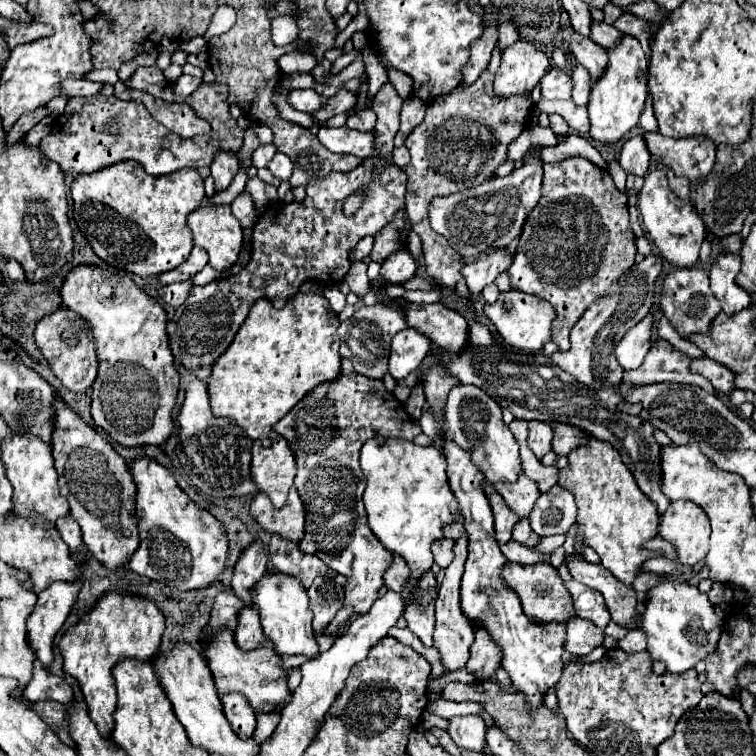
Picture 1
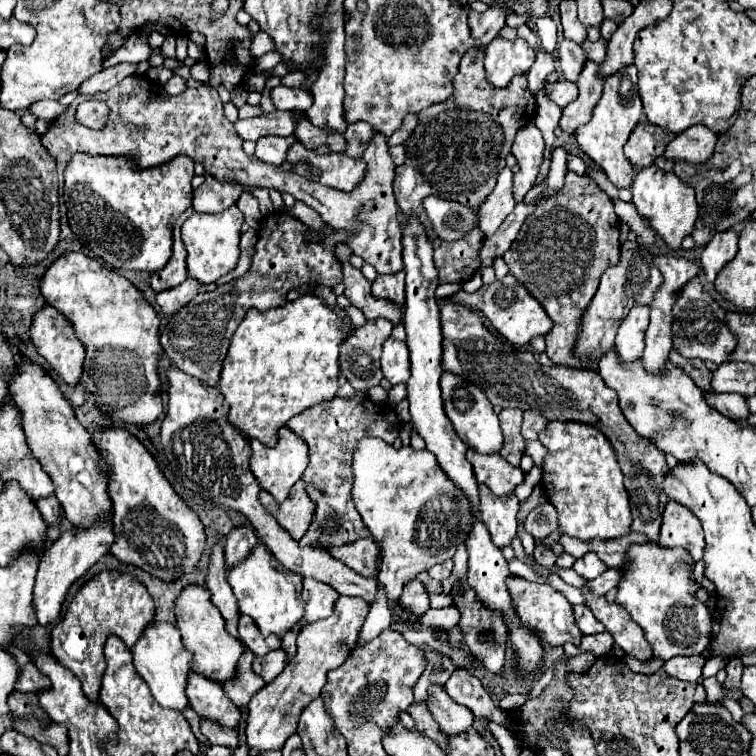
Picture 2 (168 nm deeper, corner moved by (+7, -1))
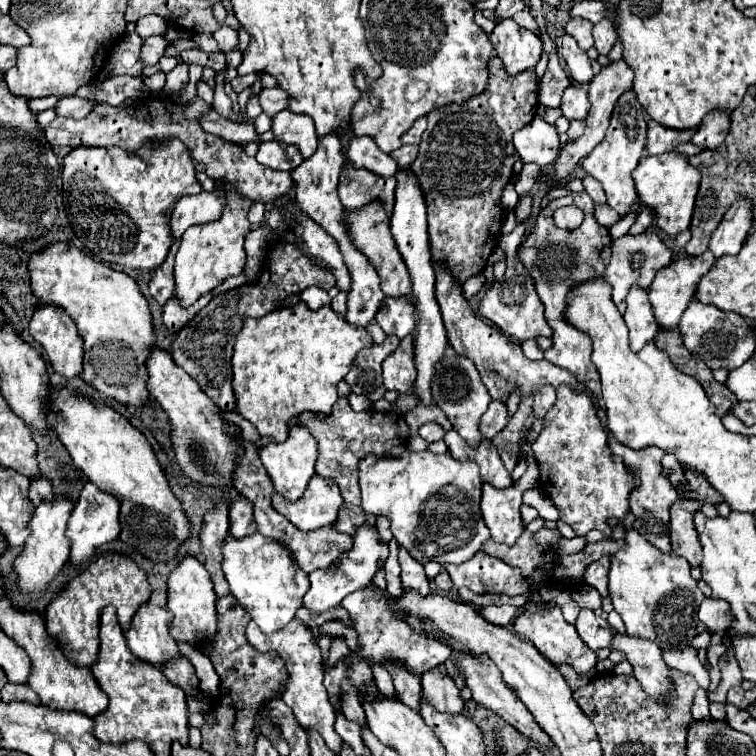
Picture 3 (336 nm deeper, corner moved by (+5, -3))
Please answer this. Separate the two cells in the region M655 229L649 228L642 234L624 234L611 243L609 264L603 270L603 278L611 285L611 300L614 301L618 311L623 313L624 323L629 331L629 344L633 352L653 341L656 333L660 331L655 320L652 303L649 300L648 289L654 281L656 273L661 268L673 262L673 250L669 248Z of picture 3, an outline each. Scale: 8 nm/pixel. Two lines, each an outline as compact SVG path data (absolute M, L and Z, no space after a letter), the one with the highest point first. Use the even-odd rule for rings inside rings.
M649 228L642 234L627 233L622 238L612 240L610 261L603 270L603 278L611 285L611 300L620 313L626 310L625 298L629 288L638 284L648 291L656 273L673 262L673 250L662 242L658 235L655 229Z
M638 284L629 288L625 304L627 307L623 312L623 319L629 331L630 349L633 352L639 352L646 342L653 341L660 327L655 320L648 291Z

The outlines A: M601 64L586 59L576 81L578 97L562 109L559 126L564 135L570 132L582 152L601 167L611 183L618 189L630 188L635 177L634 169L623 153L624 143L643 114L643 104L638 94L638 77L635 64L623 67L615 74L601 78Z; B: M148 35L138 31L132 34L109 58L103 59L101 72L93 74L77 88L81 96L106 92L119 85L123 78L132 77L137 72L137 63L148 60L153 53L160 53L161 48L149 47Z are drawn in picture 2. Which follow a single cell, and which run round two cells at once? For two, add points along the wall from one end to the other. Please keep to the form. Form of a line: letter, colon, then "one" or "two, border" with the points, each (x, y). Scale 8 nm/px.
A: two, border (603, 79), (601, 94), (591, 111), (591, 115), (573, 134)
B: two, border (136, 64), (119, 62), (103, 69)

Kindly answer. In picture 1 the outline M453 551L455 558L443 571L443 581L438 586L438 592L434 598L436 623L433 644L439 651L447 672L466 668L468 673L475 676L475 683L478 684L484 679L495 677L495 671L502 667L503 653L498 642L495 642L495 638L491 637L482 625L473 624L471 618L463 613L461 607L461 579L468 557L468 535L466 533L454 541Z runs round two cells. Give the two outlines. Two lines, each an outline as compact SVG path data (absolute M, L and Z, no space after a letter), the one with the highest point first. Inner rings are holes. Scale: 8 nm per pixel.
M463 534L454 541L453 547L455 558L443 571L443 581L438 586L434 605L436 608L436 623L433 635L433 644L441 655L441 661L446 671L451 673L458 669L465 668L470 656L470 647L474 640L474 624L471 618L463 613L461 607L461 579L464 573L464 566L468 557L468 535Z
M474 624L474 640L470 647L466 671L475 676L475 683L495 677L495 671L502 667L503 653L495 638L482 625Z

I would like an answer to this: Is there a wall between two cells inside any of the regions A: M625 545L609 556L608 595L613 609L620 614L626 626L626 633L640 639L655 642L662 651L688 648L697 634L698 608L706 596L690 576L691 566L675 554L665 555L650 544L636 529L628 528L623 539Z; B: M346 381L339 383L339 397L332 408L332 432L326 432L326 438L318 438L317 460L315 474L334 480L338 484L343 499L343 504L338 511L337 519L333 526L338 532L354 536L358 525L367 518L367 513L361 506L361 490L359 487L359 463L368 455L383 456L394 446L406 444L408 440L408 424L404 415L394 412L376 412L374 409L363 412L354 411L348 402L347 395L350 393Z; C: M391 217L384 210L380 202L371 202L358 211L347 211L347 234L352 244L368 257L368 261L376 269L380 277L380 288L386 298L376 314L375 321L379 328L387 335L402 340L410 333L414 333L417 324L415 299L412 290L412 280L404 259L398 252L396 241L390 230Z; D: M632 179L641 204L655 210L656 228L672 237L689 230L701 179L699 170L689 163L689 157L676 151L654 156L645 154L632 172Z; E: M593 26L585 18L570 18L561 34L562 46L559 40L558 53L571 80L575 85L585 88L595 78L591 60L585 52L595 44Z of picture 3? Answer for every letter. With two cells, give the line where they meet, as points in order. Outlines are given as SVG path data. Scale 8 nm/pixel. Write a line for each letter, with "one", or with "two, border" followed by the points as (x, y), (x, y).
A: one
B: one
C: two, border (386, 297), (403, 296), (413, 304)
D: one
E: two, border (563, 32), (568, 33), (584, 51)

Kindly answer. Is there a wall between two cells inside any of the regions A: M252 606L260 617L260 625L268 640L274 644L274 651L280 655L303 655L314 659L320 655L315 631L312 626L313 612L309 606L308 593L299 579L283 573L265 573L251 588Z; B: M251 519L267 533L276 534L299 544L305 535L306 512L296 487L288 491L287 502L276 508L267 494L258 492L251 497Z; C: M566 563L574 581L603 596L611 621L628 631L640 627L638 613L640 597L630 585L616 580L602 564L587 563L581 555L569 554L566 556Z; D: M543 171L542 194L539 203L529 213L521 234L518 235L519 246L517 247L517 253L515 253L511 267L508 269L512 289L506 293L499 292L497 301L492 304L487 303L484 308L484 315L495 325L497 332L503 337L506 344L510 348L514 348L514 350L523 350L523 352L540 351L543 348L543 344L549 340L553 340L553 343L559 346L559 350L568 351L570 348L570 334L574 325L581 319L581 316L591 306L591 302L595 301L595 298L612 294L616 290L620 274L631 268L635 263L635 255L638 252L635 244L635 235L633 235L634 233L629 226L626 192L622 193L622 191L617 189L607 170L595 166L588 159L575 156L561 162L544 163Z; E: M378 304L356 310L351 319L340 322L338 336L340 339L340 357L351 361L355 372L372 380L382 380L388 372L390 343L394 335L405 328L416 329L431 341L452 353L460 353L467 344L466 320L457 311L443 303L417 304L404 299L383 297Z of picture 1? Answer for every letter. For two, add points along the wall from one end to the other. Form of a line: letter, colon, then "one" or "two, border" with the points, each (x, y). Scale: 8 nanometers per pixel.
A: one
B: one
C: one
D: two, border (512, 289), (518, 288), (536, 294), (552, 307), (555, 318), (550, 329), (551, 339)
E: two, border (378, 304), (383, 303), (397, 307), (402, 312), (407, 327)

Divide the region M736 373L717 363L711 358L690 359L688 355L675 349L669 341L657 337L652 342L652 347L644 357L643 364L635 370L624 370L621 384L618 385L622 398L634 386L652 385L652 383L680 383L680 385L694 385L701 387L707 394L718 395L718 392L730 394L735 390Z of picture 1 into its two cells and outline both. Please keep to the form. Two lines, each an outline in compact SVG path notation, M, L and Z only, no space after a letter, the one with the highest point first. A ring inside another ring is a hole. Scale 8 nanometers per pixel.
M657 337L644 357L643 364L635 370L624 370L621 384L618 385L622 398L634 386L652 383L680 383L701 387L707 394L718 395L710 381L690 368L690 357L675 349L669 341Z
M691 358L690 360L691 371L703 375L705 379L712 383L717 392L730 394L735 390L736 373L722 363L717 363L711 358Z

